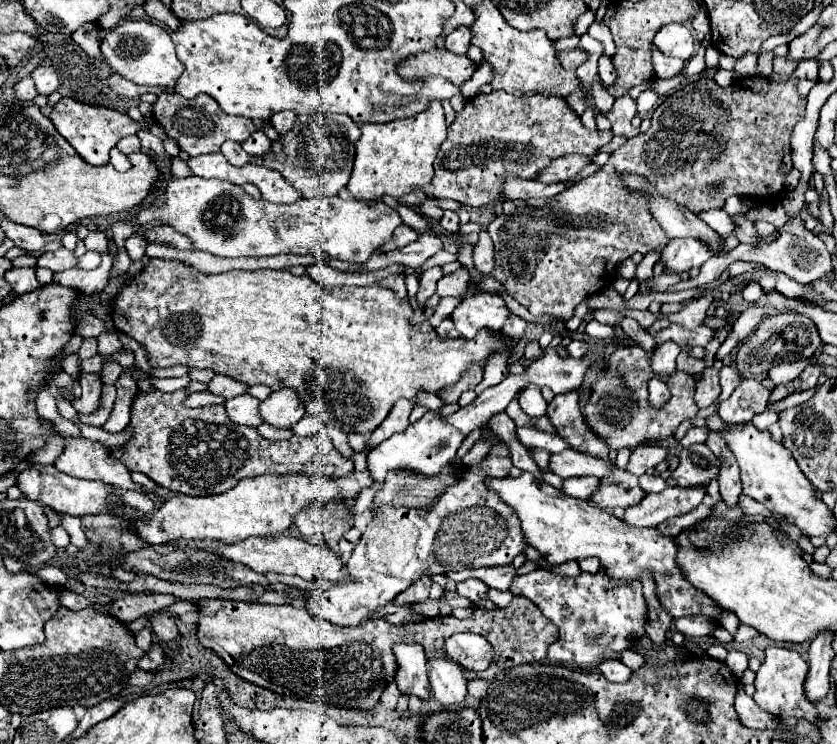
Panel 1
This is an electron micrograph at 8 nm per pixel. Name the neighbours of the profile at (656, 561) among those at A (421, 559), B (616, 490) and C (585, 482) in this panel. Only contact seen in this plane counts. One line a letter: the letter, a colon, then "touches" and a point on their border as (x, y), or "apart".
A: touches (507, 504)
B: touches (600, 507)
C: touches (574, 497)

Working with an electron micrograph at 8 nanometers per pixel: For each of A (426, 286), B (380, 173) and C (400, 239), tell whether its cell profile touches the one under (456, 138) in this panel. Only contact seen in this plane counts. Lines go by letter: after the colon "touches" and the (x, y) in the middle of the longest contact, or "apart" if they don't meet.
A: apart
B: touches (435, 157)
C: apart

